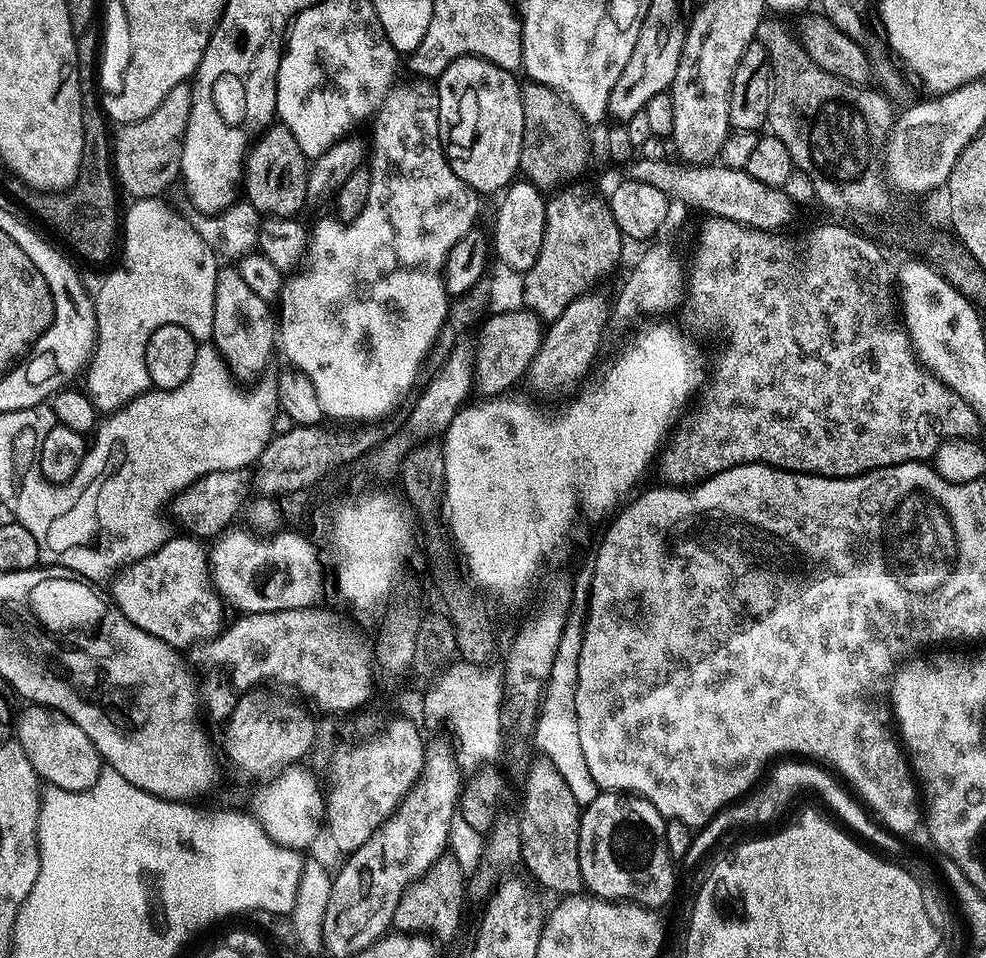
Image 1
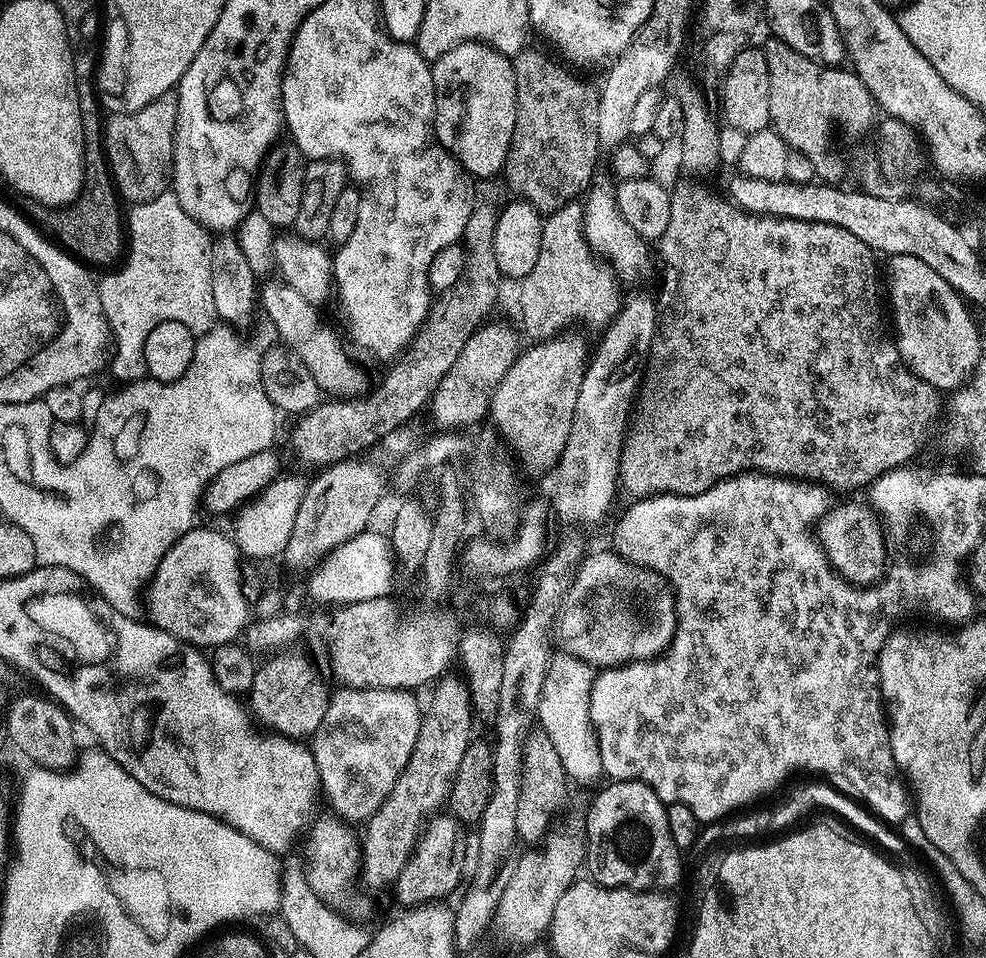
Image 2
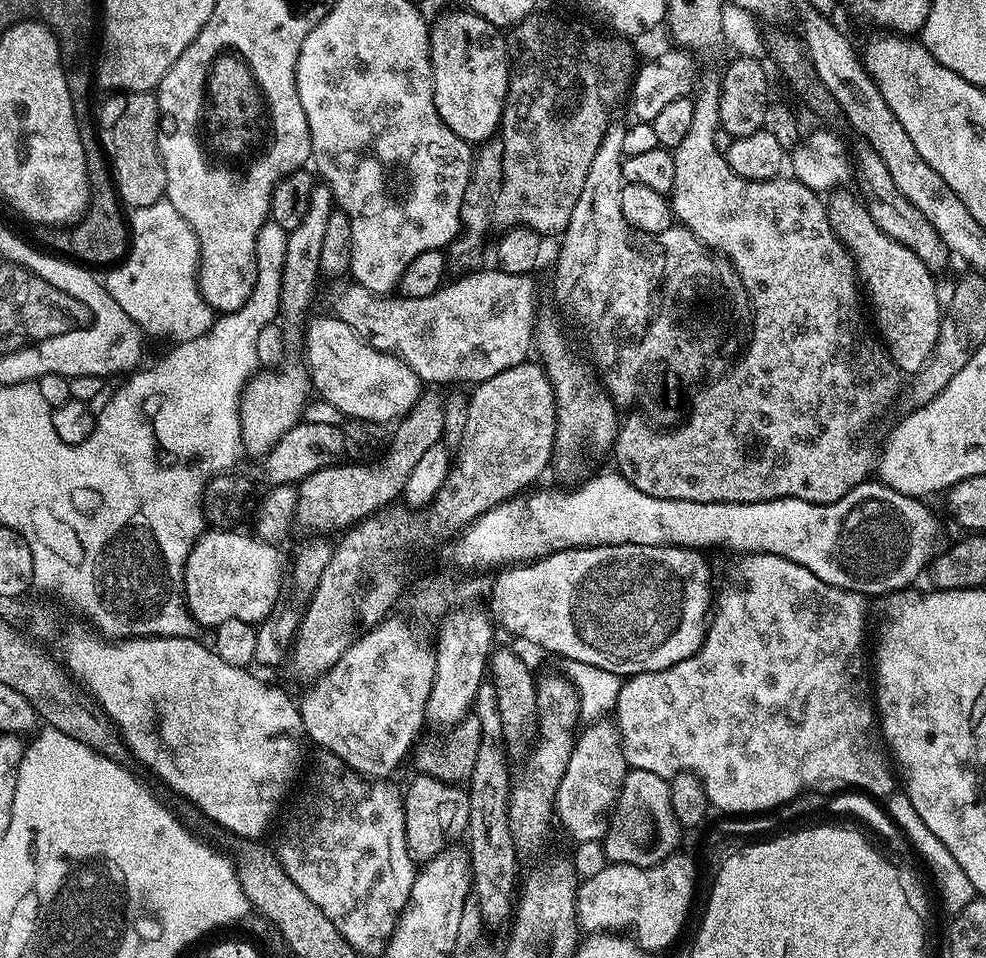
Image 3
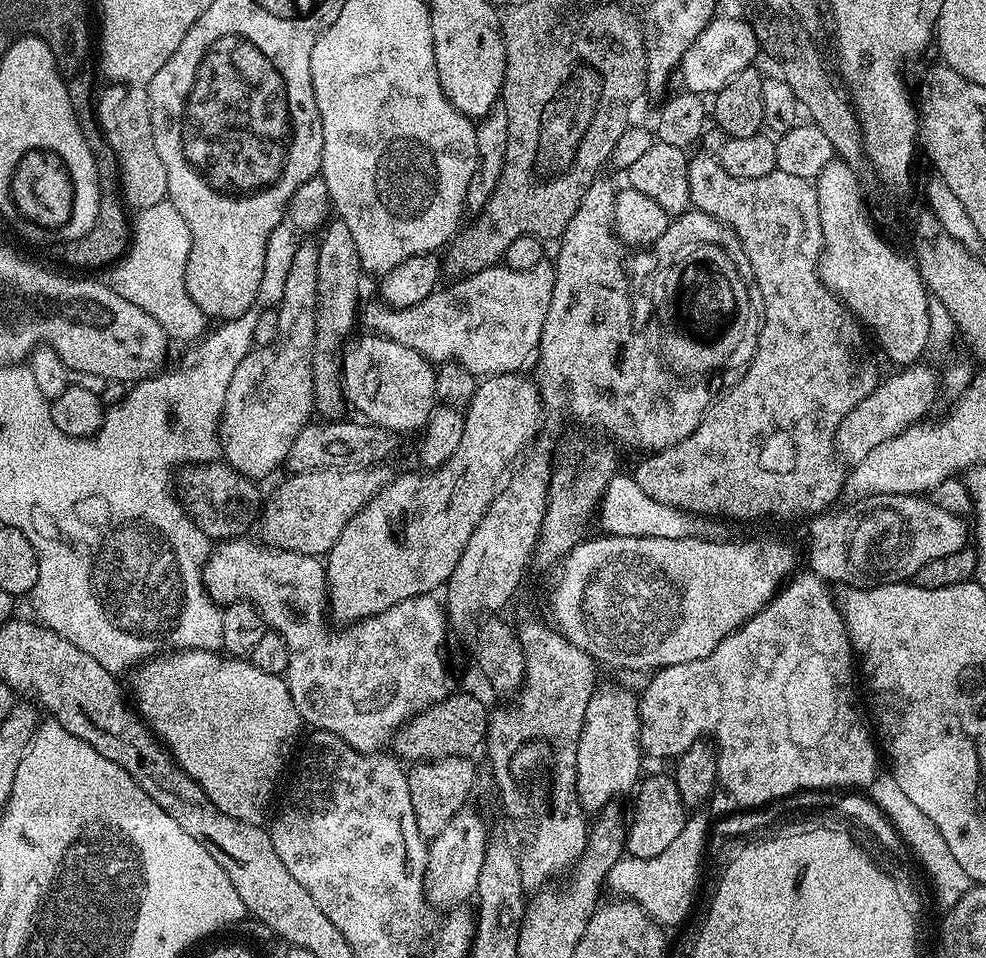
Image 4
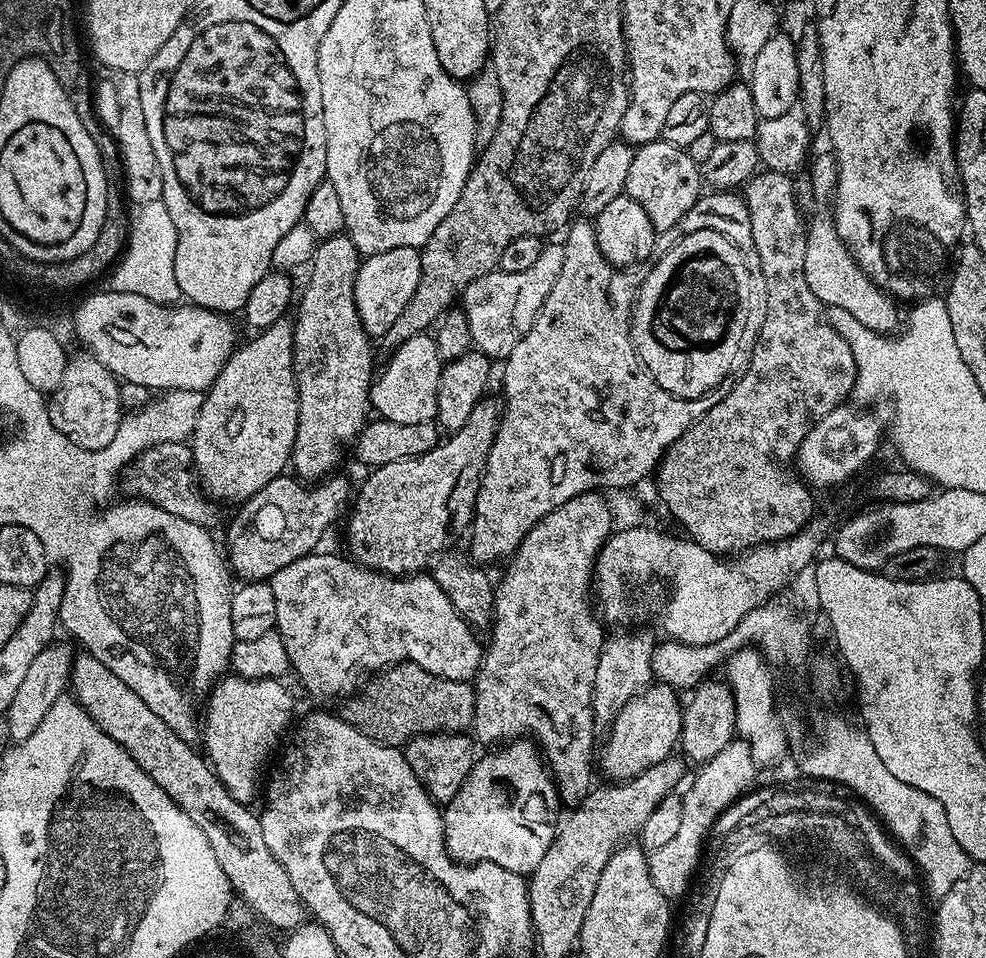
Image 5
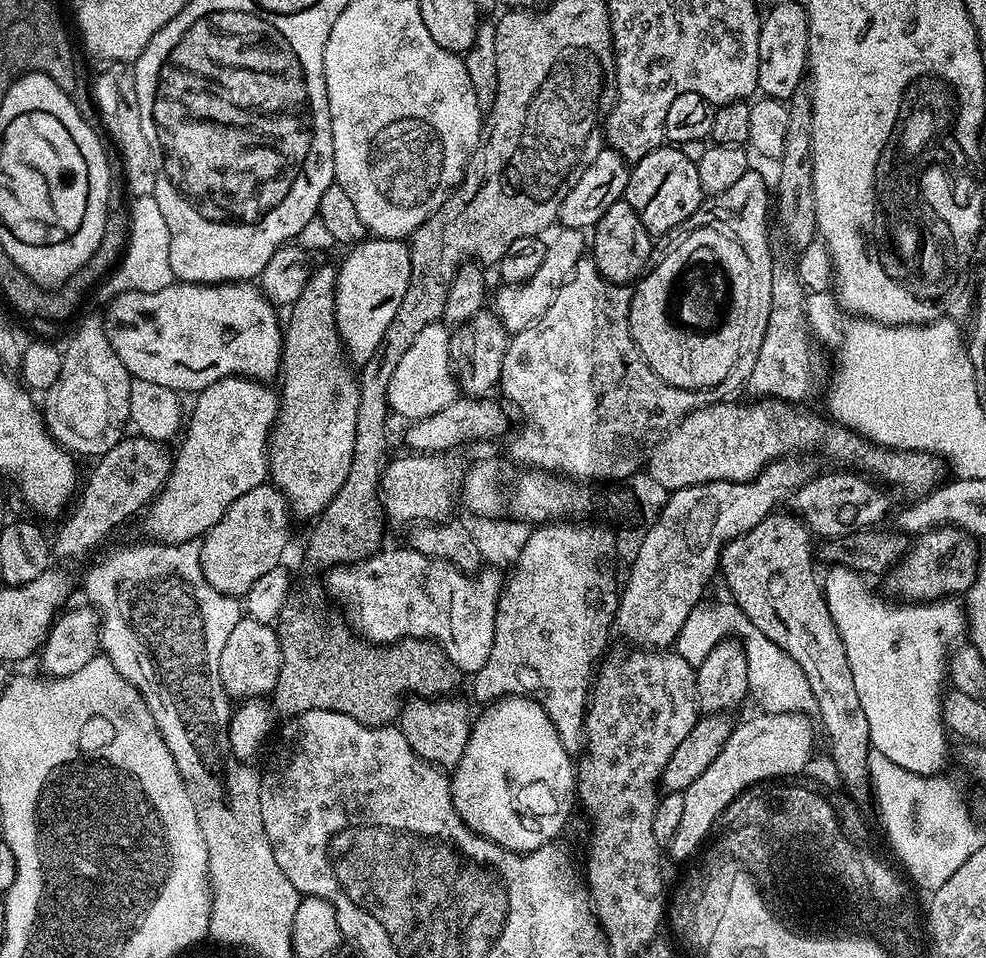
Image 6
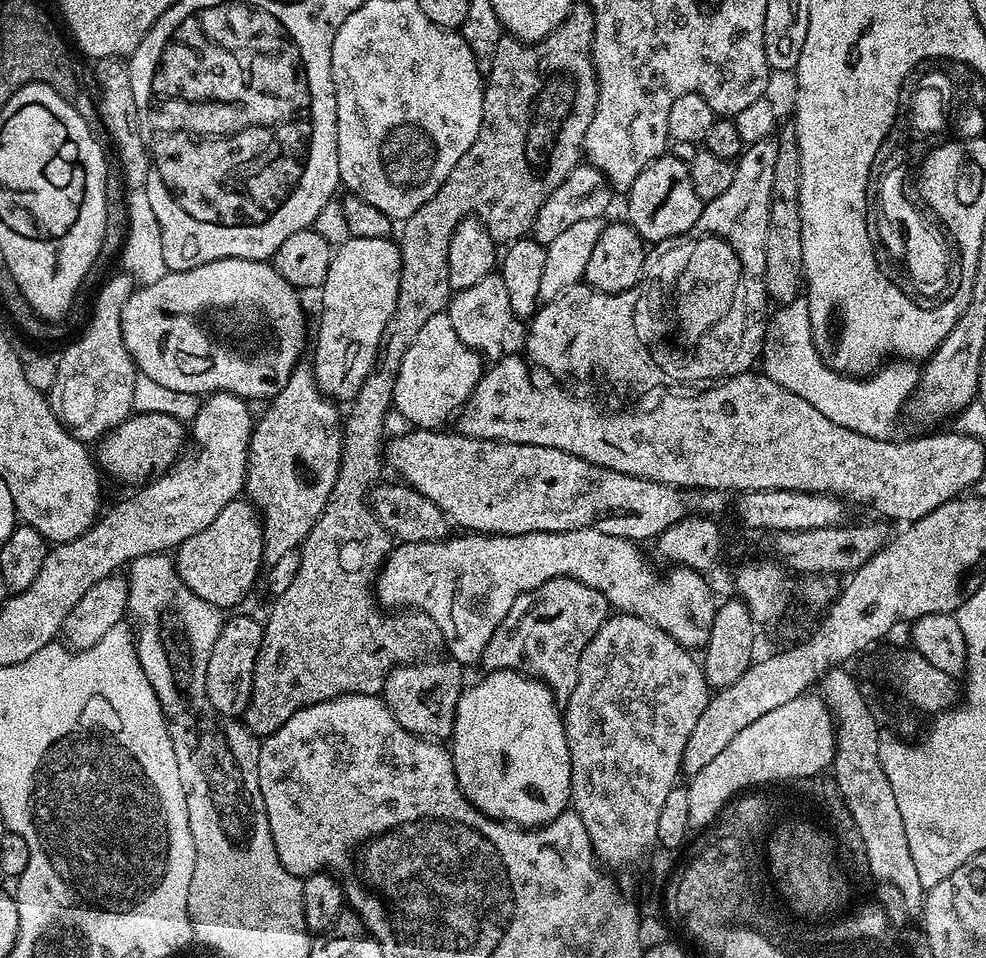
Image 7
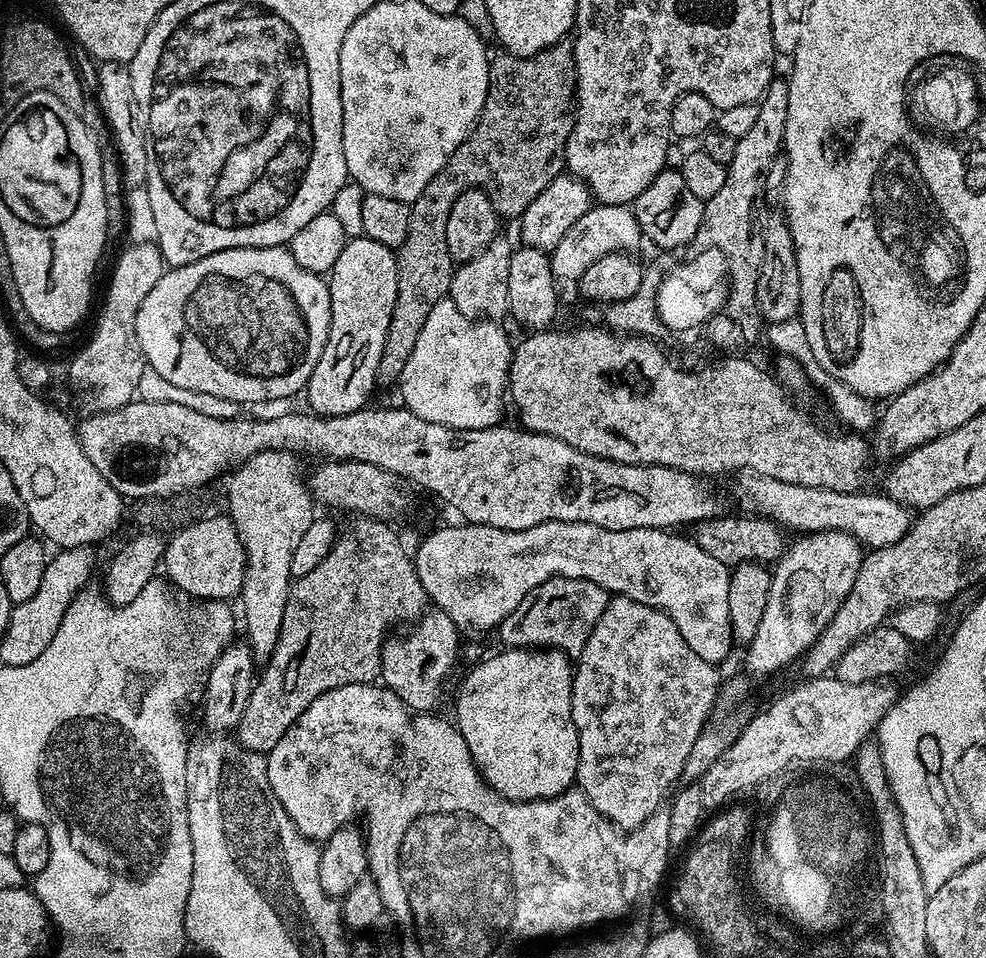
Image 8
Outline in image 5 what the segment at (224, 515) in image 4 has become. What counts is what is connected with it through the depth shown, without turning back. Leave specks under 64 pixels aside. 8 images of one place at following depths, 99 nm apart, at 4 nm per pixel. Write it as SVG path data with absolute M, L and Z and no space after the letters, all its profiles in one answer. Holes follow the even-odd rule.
M171 440L146 449L131 463L125 478L129 495L149 501L175 517L182 517L207 528L214 528L220 518L217 510L219 507L213 501L204 502L194 490L196 482L192 467L192 449L185 441Z

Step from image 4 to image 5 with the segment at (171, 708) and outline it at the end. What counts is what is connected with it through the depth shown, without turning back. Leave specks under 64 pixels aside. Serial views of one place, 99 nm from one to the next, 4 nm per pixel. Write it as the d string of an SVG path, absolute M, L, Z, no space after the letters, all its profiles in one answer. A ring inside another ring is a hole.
M228 674L213 687L207 697L208 717L205 720L203 717L202 720L202 740L204 736L205 748L203 751L216 776L224 783L225 790L240 804L253 803L260 771L263 770L264 763L271 758L272 751L274 756L282 737L289 731L288 719L292 716L292 696L282 685L280 680L245 680L242 676Z

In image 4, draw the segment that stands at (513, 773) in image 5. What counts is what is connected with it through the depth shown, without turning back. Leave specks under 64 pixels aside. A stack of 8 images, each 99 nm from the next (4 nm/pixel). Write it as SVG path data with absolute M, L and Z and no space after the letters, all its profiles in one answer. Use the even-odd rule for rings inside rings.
M465 810L450 820L442 834L431 837L428 844L428 865L424 871L424 894L433 909L456 910L459 904L476 895L476 883L482 868L484 851L490 834L484 829L484 820L476 812Z

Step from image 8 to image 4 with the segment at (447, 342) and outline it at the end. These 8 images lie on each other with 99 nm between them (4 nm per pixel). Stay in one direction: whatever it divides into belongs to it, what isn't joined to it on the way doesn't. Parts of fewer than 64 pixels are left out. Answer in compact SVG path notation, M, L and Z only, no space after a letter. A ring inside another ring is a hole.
M364 334L361 340L355 340L353 339L342 352L342 383L347 403L351 407L353 404L364 415L361 417L367 423L376 424L380 428L389 428L391 432L403 434L403 432L412 432L415 428L423 429L437 403L434 390L436 368L426 357L418 354L418 350L410 350L410 346L385 340L382 336Z

